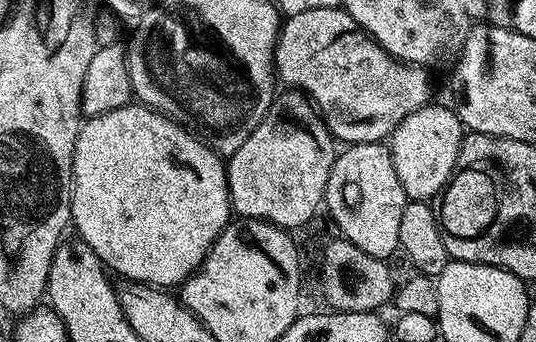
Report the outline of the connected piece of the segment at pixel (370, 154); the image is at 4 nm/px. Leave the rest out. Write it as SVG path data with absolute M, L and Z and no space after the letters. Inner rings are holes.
M355 142L337 155L328 176L324 210L338 225L337 233L348 239L360 252L373 258L390 260L400 247L400 216L407 204L406 193L396 176L389 145L382 142Z

